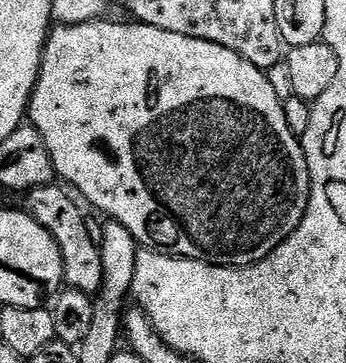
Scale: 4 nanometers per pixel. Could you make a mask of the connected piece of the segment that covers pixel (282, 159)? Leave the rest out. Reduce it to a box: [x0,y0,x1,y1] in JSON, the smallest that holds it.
[27,18,310,268]

